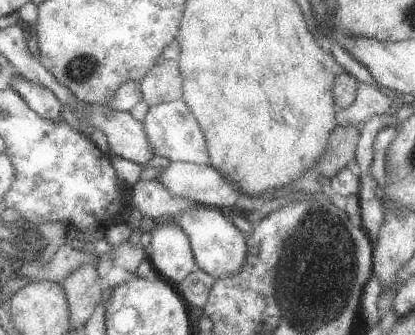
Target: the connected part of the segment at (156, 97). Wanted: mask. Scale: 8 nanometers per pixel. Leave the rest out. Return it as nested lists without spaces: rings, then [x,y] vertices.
[[[158,60],[137,84],[141,101],[148,107],[177,100],[182,93],[176,60]]]

